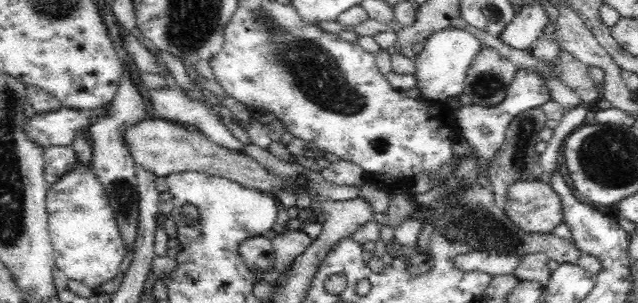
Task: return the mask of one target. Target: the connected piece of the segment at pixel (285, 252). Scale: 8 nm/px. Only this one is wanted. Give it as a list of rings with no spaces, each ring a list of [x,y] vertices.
[[[289,230],[272,239],[275,250],[274,268],[285,273],[293,267],[293,263],[313,241],[304,231]]]

